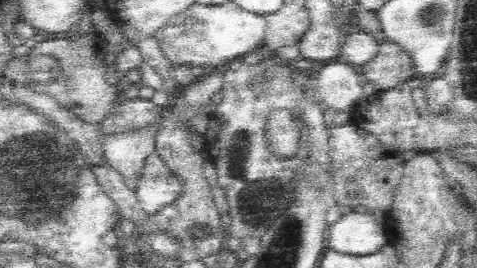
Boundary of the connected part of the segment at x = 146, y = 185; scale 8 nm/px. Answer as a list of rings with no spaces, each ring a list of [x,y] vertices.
[[[150,154],[136,184],[136,194],[142,202],[142,208],[152,216],[164,206],[174,204],[174,200],[182,196],[182,190],[182,178],[178,178],[158,154]]]

